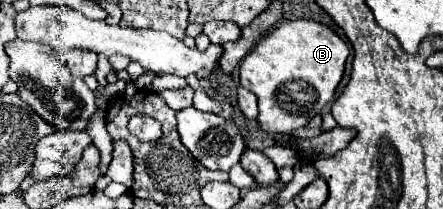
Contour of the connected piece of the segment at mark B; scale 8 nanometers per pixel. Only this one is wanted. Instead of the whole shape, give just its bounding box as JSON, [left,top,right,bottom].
[240,21,348,135]

